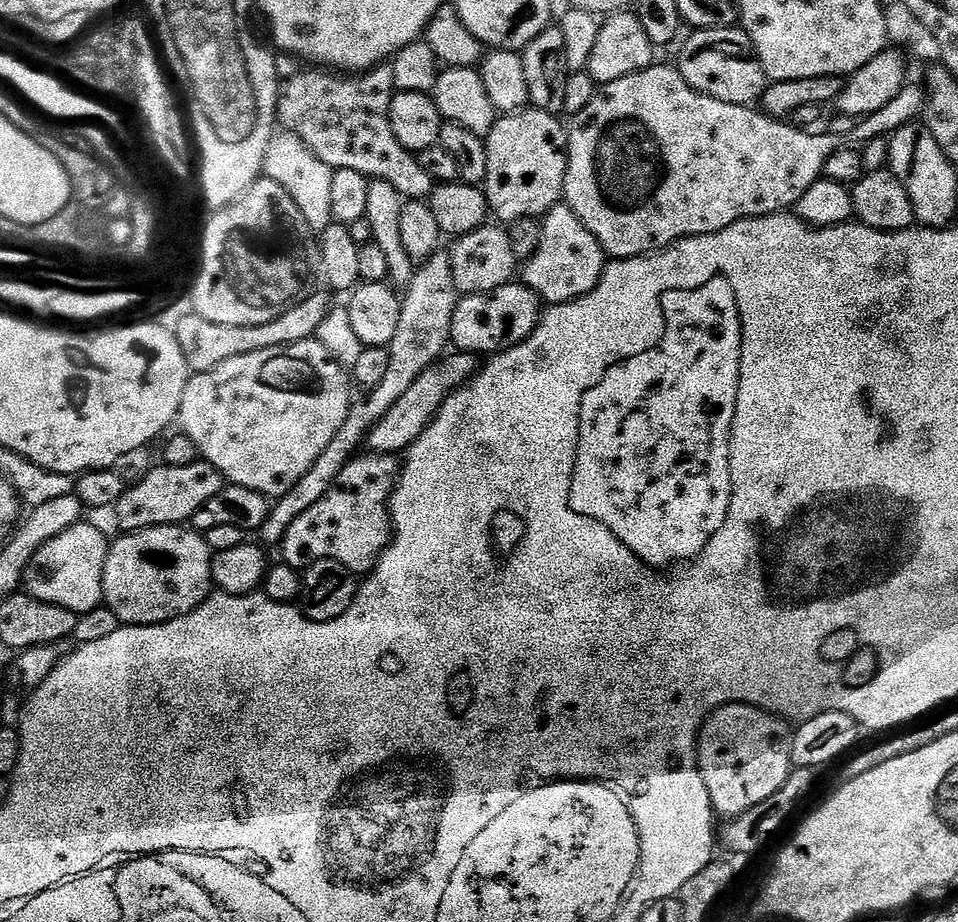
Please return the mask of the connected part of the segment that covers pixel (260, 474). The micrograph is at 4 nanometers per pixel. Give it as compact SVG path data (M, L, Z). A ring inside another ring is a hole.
M313 338L302 342L294 342L281 348L258 350L250 354L242 354L238 358L226 358L221 364L214 366L214 370L206 370L205 372L189 375L188 385L182 394L182 402L180 403L178 428L180 424L179 431L183 435L188 436L190 442L194 442L199 459L217 468L228 484L237 484L246 490L254 490L258 494L269 498L279 498L291 490L291 487L310 470L310 466L326 450L326 446L329 446L330 440L338 434L338 430L341 429L343 422L346 421L350 407L348 388L350 389L349 373L337 361L333 360L332 355L326 350L326 346L320 344L319 339Z

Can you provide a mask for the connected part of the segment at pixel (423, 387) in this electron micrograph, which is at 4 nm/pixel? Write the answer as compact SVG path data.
M453 351L453 356L445 355L436 359L432 365L422 370L418 378L411 383L406 394L394 403L385 416L366 433L366 444L373 452L389 454L404 454L411 448L412 443L428 429L430 421L436 417L444 399L464 387L478 371L477 357L471 352Z

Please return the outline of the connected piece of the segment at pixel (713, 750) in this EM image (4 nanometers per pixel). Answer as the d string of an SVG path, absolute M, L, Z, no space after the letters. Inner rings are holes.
M723 704L717 708L700 727L696 757L700 763L702 782L710 794L712 811L717 817L724 816L723 818L746 814L750 806L758 806L758 802L774 798L774 794L782 790L782 786L788 781L788 775L794 770L789 725L781 717L774 716L763 708L753 708L751 704Z

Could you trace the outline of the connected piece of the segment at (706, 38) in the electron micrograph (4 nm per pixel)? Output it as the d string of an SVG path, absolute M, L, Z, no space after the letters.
M739 26L731 28L701 28L693 31L690 42L686 42L686 46L682 46L682 54L678 58L678 71L680 77L695 92L701 92L710 98L718 98L718 102L752 106L763 97L766 87L764 68L760 65L760 59L756 57L756 51L752 49L752 43L748 40L744 29Z

